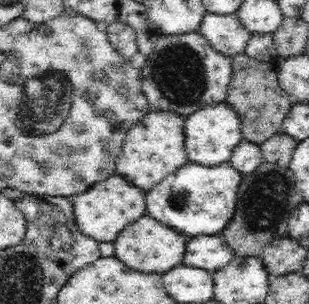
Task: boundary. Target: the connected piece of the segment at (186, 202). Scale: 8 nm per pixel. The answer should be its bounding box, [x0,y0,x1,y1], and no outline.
[146,161,241,237]

